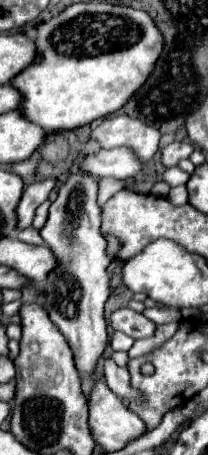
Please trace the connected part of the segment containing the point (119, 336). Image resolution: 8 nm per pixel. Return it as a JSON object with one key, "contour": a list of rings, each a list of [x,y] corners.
{"contour":[[[114,332],[112,338],[110,338],[110,346],[112,350],[130,350],[134,344],[134,340],[122,332]]]}

